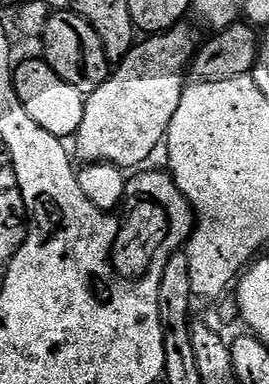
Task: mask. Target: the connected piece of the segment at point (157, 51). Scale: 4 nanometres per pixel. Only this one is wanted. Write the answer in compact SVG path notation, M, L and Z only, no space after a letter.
M180 23L178 25L175 26L175 28L173 29L166 29L166 31L164 33L157 33L154 35L147 35L144 36L142 38L142 40L140 40L138 43L136 43L136 45L133 46L133 48L129 51L129 55L127 56L127 58L124 59L124 61L118 62L118 64L116 64L114 66L113 72L110 74L110 76L108 76L108 79L105 83L101 83L101 87L97 87L97 91L93 91L92 93L86 94L85 97L85 119L81 119L81 127L79 128L78 134L77 136L74 138L73 144L75 144L75 149L74 152L77 154L78 157L78 153L79 152L79 157L81 160L81 162L83 163L94 163L94 162L107 162L111 165L115 165L116 168L118 168L119 170L122 171L129 171L129 169L133 168L134 165L139 165L142 163L142 161L147 161L150 159L151 157L151 152L154 151L155 148L160 146L162 146L164 144L165 138L167 136L167 132L169 131L169 123L173 123L173 114L177 112L177 103L181 103L181 95L183 94L183 90L185 88L185 86L188 84L189 78L187 78L187 73L188 73L188 77L189 77L189 66L192 64L193 58L197 52L197 40L195 41L195 37L193 34L190 33L189 30L186 29L186 24Z

